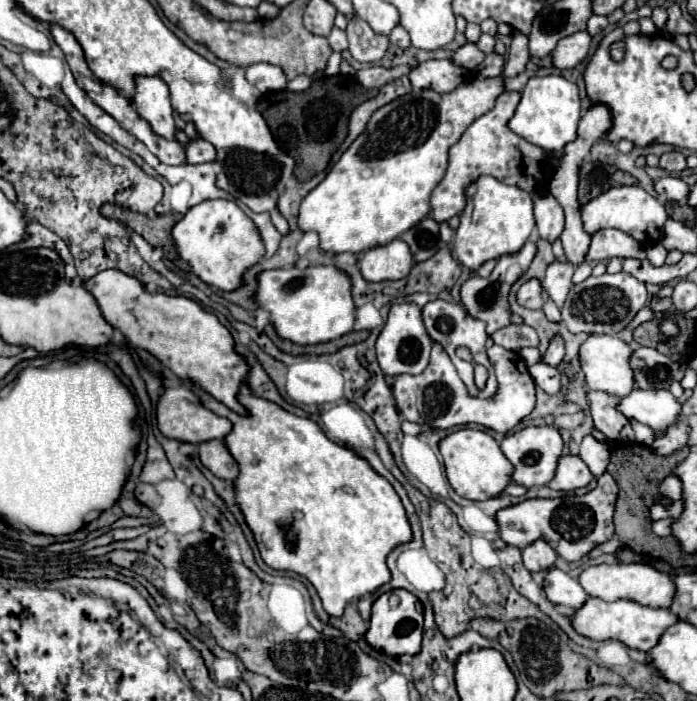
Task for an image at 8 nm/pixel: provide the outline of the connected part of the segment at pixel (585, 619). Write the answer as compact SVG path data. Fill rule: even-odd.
M587 598L587 602L577 608L571 616L571 626L575 632L581 636L587 636L591 640L619 640L629 648L649 652L659 636L665 632L667 626L675 624L677 616L671 616L669 610L665 608L647 608L641 604L635 604L633 600L615 600L615 602L605 602L601 598Z

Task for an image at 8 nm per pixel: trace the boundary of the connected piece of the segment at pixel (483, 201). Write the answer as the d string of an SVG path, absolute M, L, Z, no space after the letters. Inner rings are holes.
M481 176L465 188L465 208L461 212L461 224L455 232L453 256L461 266L469 270L479 270L487 260L499 258L503 254L517 252L535 228L531 194L503 184L493 176Z

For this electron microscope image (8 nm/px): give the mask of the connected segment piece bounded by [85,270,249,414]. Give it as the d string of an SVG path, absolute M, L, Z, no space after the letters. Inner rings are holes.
M103 270L95 274L85 282L85 288L95 296L105 320L125 342L151 352L175 376L197 384L233 412L247 414L235 396L249 366L233 352L235 342L215 314L205 312L197 302L185 296L151 294L135 276L119 270Z

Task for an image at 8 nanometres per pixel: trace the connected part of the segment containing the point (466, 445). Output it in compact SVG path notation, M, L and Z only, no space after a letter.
M461 428L439 442L441 456L445 460L447 478L453 490L467 500L485 500L499 496L503 488L511 482L511 462L499 450L499 444L481 430Z

